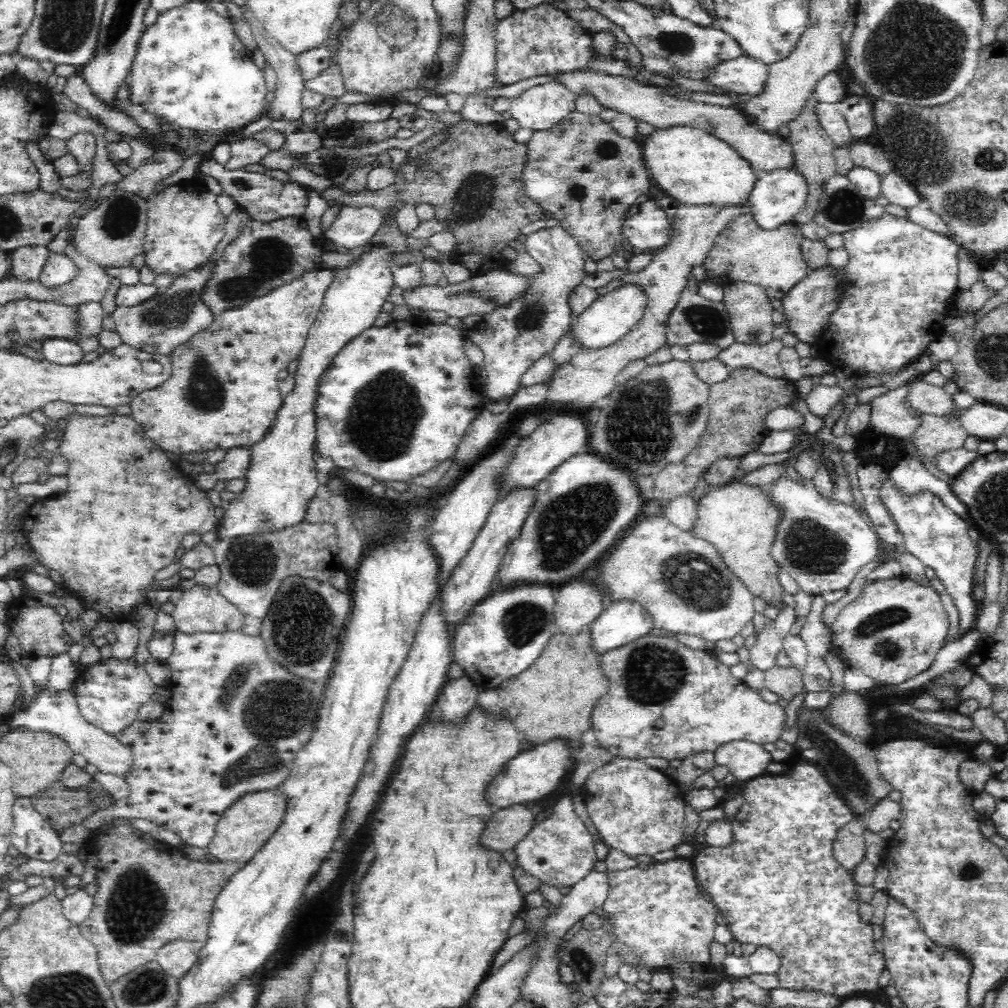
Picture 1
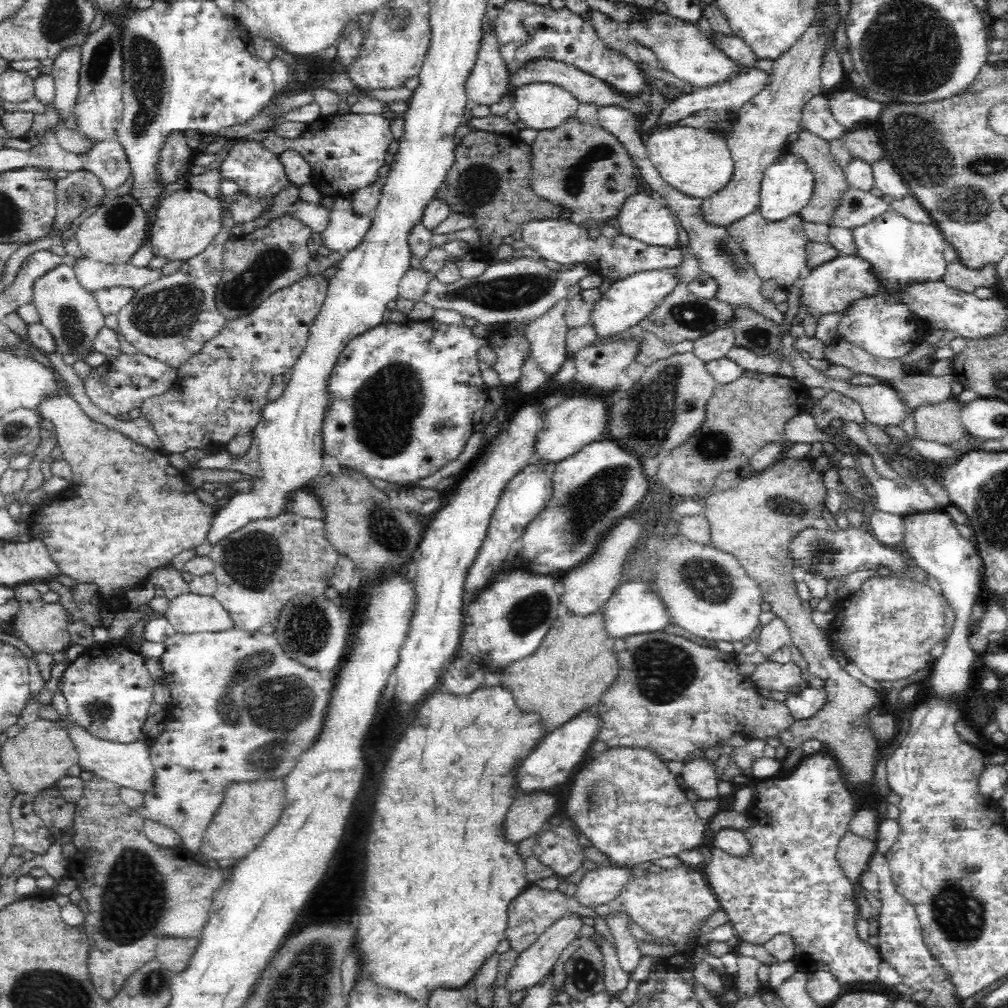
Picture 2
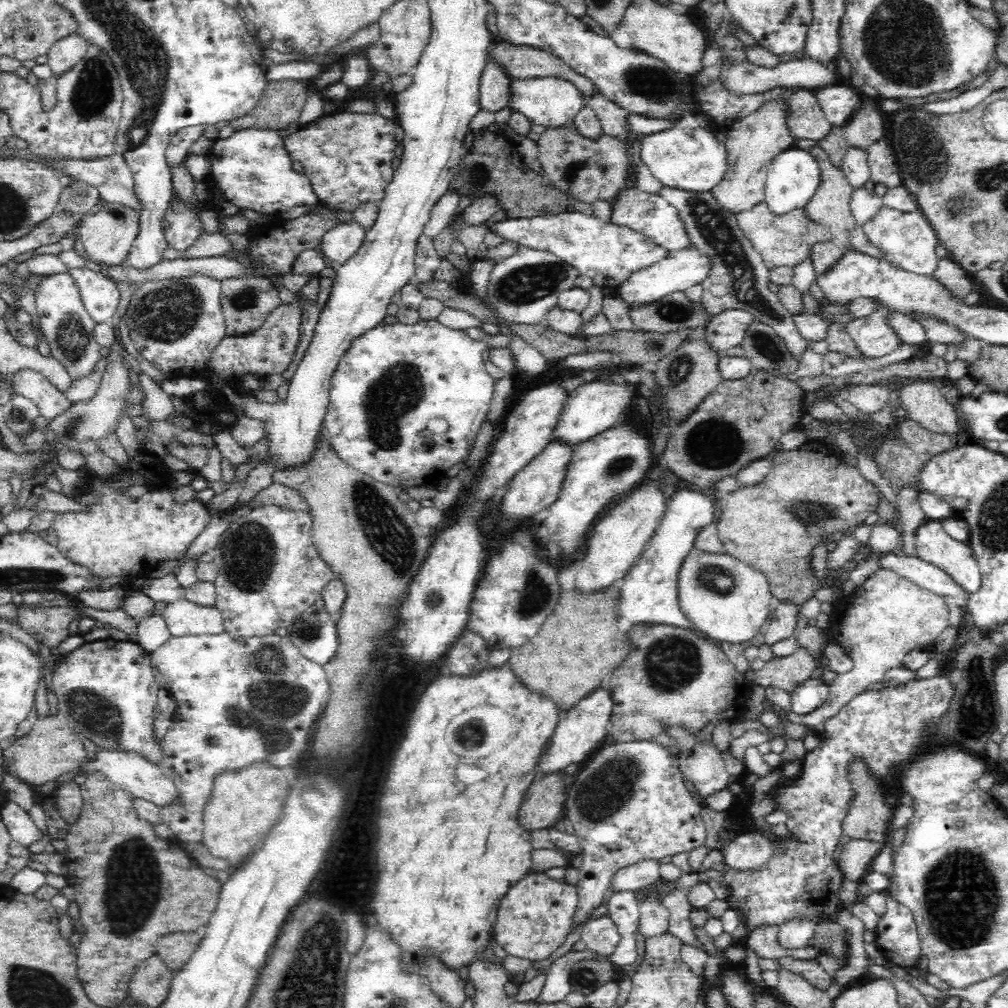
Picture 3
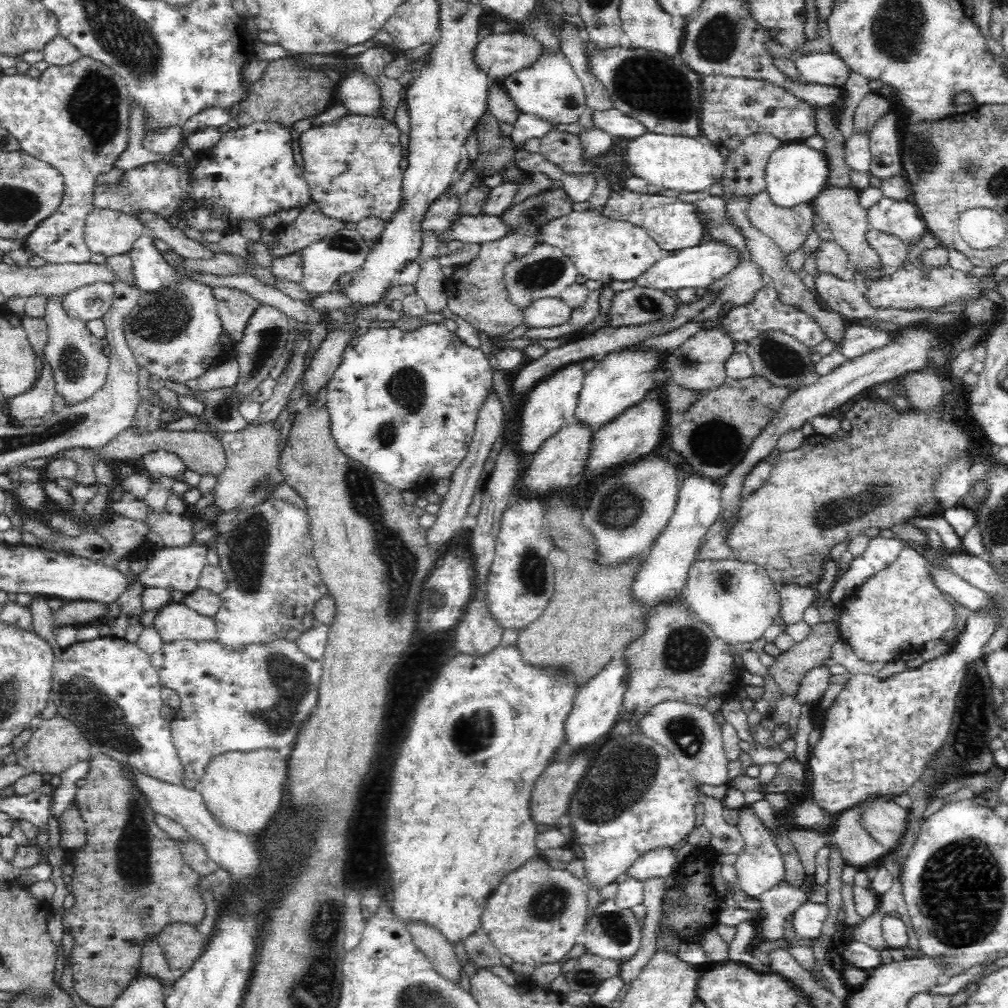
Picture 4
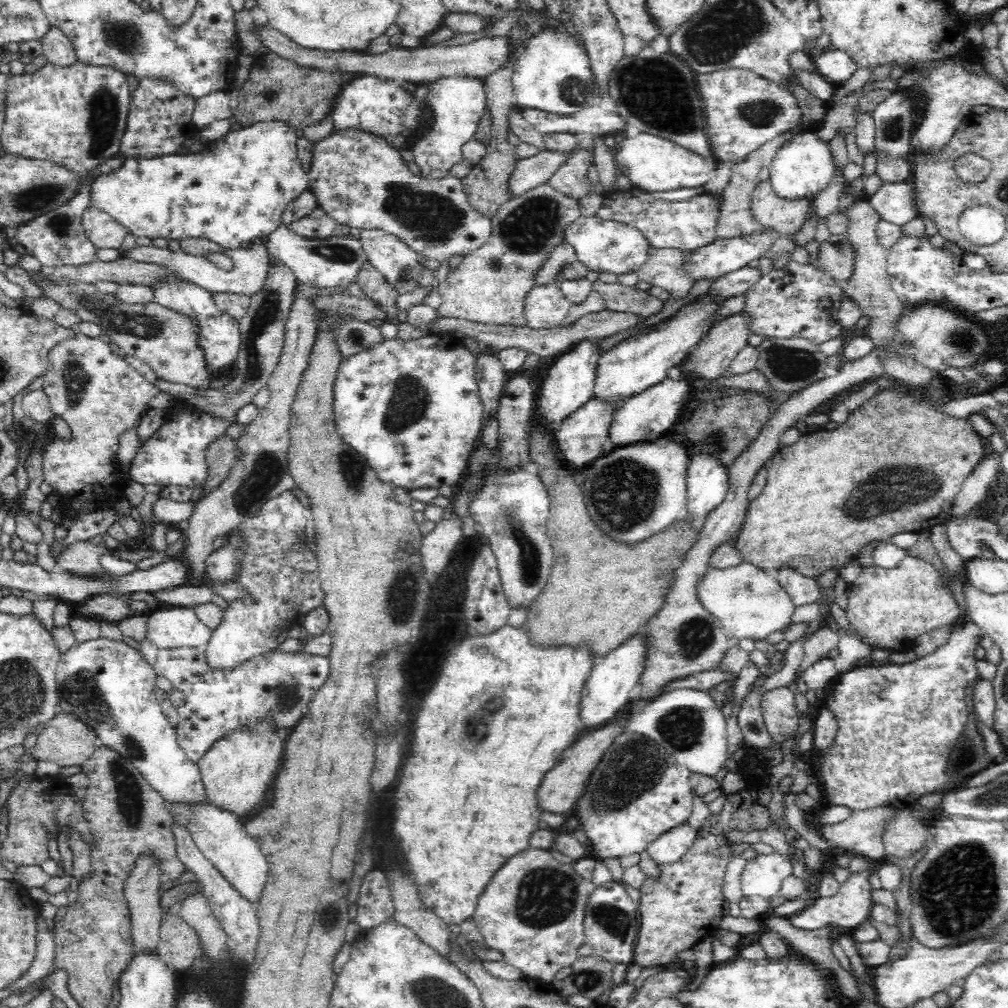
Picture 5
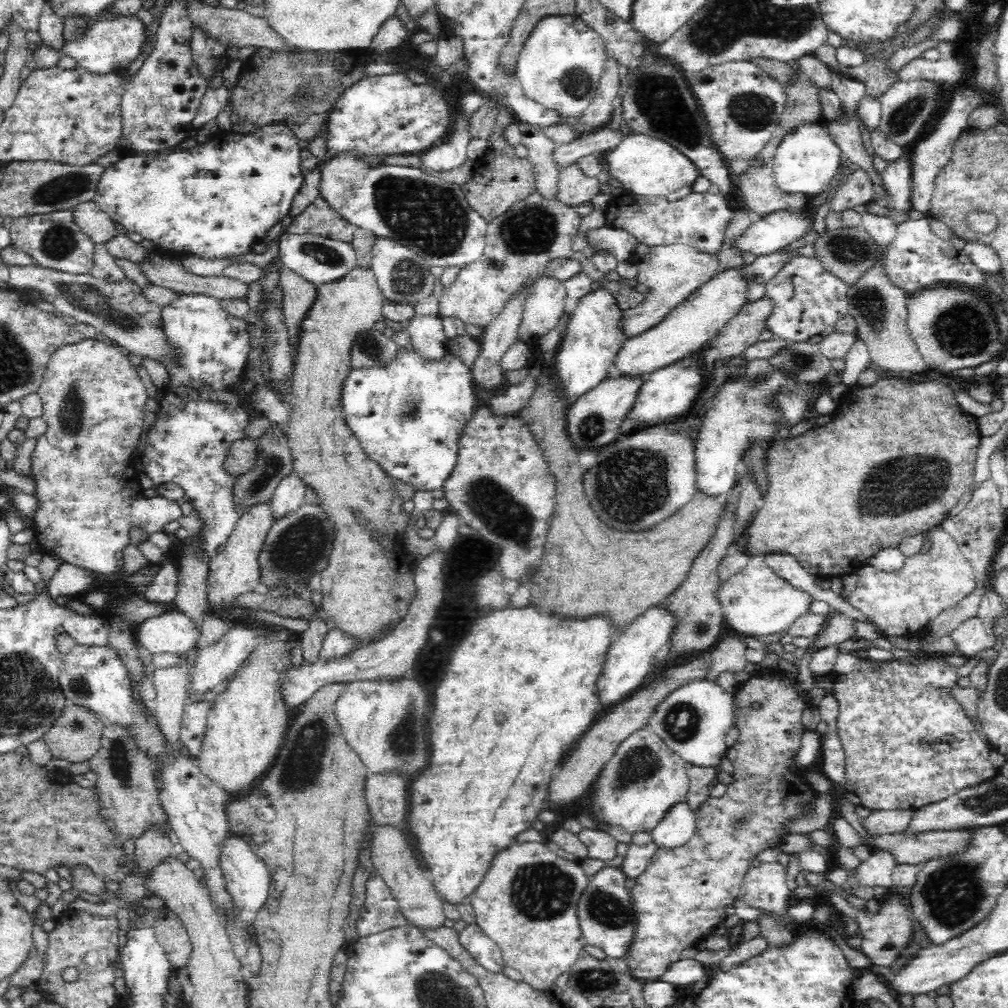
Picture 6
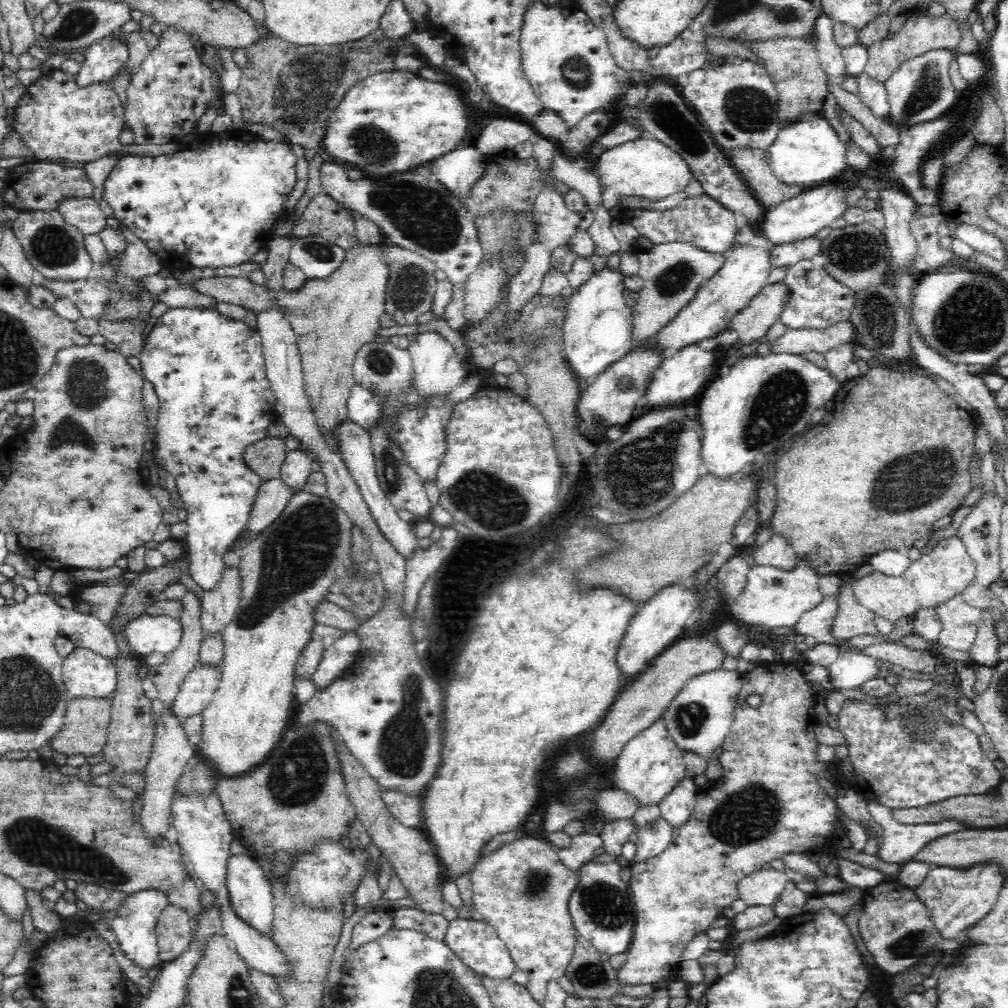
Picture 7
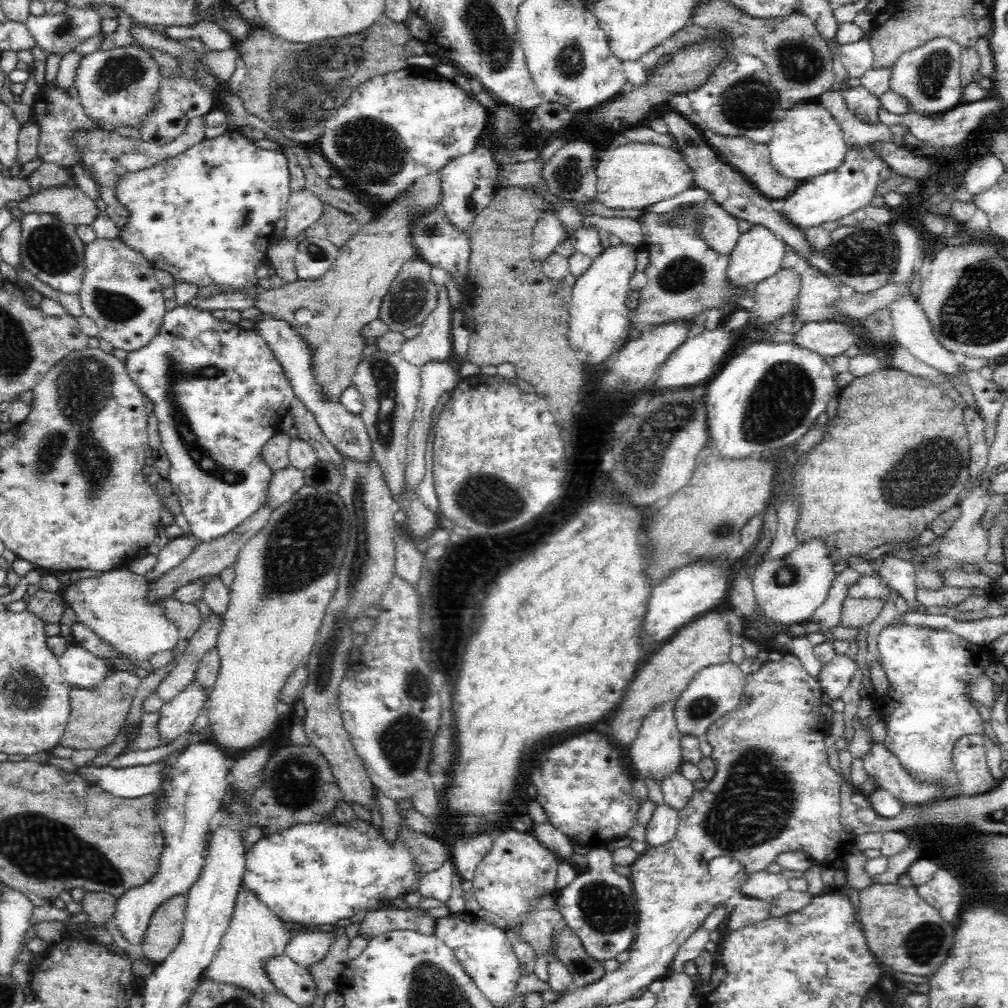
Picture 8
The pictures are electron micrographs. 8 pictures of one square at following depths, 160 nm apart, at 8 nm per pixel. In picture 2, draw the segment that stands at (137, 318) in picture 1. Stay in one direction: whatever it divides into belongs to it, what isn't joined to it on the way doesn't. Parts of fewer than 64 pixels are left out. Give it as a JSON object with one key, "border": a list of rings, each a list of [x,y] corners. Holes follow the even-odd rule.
{"border":[[[226,206],[222,212],[220,233],[203,254],[182,264],[177,272],[136,290],[132,302],[117,312],[120,334],[139,353],[178,368],[199,350],[203,342],[214,338],[224,328],[226,319],[215,305],[215,290],[223,272],[225,242],[235,225],[231,206]]]}

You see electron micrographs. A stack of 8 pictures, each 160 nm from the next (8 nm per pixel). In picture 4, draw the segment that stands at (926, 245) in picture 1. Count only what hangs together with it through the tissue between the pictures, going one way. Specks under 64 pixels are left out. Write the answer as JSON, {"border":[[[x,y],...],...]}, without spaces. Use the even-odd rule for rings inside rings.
{"border":[[[882,198],[867,211],[867,218],[869,230],[898,238],[906,250],[916,246],[927,231],[917,206],[911,200],[893,202]],[[852,323],[845,332],[840,352],[850,359],[860,358],[874,350],[880,350],[892,342],[890,332],[881,332],[874,327]]]}

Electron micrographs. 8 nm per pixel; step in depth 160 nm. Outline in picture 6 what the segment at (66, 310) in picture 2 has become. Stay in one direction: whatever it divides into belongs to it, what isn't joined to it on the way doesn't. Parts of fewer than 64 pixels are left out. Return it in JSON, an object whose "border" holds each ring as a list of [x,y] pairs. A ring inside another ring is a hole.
{"border":[[[84,339],[82,342],[70,343],[58,347],[49,358],[47,369],[42,379],[42,384],[37,390],[40,399],[42,399],[42,418],[47,424],[46,432],[40,435],[35,444],[35,450],[31,455],[30,477],[36,482],[34,497],[38,500],[38,508],[34,512],[36,519],[36,528],[34,528],[34,536],[38,536],[40,550],[46,553],[56,553],[58,557],[64,561],[84,568],[86,570],[98,571],[105,575],[112,575],[118,570],[116,569],[117,560],[114,554],[119,550],[123,550],[124,546],[130,543],[130,528],[136,526],[144,530],[146,533],[160,532],[168,522],[178,520],[182,516],[180,506],[176,501],[162,497],[158,493],[146,494],[145,491],[137,485],[137,472],[130,466],[130,459],[134,450],[136,450],[140,434],[142,432],[142,421],[144,420],[144,412],[146,410],[147,392],[140,376],[136,371],[136,367],[129,359],[116,350],[113,343],[100,342],[100,340]]]}

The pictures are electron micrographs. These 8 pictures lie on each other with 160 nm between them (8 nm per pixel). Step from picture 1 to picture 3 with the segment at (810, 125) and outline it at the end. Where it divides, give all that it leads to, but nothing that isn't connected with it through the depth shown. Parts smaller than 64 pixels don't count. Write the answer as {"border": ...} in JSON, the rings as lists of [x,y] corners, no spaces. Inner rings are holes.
{"border":[[[820,145],[810,146],[807,151],[814,157],[814,160],[818,163],[820,169],[821,182],[818,190],[814,194],[814,197],[808,202],[808,205],[803,209],[806,212],[810,222],[814,222],[826,227],[833,240],[839,244],[846,245],[848,248],[847,236],[850,234],[850,230],[856,228],[856,221],[850,213],[850,198],[855,190],[854,187],[848,183],[848,179],[842,172],[841,167],[834,165],[830,160],[828,153]]]}

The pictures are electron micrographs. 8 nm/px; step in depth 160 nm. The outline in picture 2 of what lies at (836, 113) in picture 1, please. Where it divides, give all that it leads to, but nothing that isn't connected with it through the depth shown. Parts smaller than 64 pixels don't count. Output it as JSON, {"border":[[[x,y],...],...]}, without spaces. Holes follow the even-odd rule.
{"border":[[[818,94],[806,103],[800,126],[827,141],[842,139],[846,133],[845,128],[832,115],[828,97],[824,94]]]}

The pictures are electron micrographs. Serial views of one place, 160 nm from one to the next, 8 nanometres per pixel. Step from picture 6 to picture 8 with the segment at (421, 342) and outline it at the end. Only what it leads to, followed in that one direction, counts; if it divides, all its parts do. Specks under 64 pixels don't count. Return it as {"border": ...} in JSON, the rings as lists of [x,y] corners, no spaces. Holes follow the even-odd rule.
{"border":[[[452,357],[448,359],[430,359],[423,362],[419,366],[420,388],[416,395],[416,406],[414,414],[412,415],[412,422],[408,429],[408,444],[406,456],[406,483],[412,489],[418,489],[418,485],[422,482],[425,475],[425,461],[424,454],[426,450],[426,439],[428,437],[428,430],[430,430],[430,422],[432,422],[432,412],[436,410],[436,404],[440,400],[440,396],[444,392],[452,393],[456,388],[462,375],[458,375],[458,370],[454,365]]]}

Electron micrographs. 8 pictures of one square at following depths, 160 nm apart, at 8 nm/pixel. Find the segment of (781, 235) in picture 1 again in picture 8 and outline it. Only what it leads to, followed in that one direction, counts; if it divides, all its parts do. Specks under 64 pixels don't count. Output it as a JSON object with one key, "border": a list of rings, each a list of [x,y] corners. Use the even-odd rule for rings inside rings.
{"border":[[[705,127],[701,129],[706,137],[706,142],[720,154],[723,160],[738,171],[762,197],[770,200],[778,206],[778,201],[786,199],[794,193],[802,182],[794,179],[784,178],[772,165],[769,155],[769,148],[764,144],[756,144],[743,136],[726,138],[710,132]]]}

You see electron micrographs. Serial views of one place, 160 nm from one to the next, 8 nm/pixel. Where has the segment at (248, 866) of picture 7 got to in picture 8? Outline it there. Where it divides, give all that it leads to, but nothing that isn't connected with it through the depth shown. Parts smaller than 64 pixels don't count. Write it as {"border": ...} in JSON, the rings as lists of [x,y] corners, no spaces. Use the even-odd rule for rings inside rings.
{"border":[[[240,882],[230,926],[222,936],[219,950],[206,968],[205,976],[221,983],[248,987],[263,1002],[266,991],[278,991],[266,976],[263,962],[268,957],[284,954],[290,939],[290,932],[284,929],[283,920],[254,891],[246,889]]]}

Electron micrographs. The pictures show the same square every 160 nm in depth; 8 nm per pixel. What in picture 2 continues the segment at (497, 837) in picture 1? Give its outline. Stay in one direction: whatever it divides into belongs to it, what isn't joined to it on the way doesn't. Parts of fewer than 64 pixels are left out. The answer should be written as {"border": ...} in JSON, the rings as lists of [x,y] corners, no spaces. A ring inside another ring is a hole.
{"border":[[[537,791],[524,797],[516,796],[510,812],[504,818],[504,828],[501,830],[503,840],[517,844],[538,834],[542,825],[547,823],[557,810],[555,797],[546,791]]]}

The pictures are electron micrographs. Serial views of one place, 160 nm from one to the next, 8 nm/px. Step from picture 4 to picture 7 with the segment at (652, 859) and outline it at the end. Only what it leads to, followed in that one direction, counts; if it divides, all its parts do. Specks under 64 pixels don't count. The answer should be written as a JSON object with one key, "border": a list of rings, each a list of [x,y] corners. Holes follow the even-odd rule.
{"border":[[[685,778],[672,793],[668,794],[660,804],[660,813],[664,823],[668,824],[672,831],[688,823],[695,810],[696,785],[692,780]]]}

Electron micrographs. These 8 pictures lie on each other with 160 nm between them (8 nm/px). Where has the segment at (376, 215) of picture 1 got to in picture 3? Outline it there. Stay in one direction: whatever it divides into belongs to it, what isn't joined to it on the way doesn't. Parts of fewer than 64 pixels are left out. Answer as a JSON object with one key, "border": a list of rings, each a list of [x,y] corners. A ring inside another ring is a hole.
{"border":[[[356,220],[339,222],[321,238],[318,250],[320,254],[337,266],[344,264],[350,256],[362,246],[365,230]]]}

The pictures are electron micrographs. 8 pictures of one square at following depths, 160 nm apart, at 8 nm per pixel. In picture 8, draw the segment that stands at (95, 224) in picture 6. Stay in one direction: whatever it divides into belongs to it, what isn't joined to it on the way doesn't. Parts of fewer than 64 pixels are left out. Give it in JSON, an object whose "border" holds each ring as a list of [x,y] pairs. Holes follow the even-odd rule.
{"border":[[[53,187],[40,195],[28,196],[18,201],[18,210],[24,214],[46,212],[58,220],[78,226],[92,226],[101,212],[92,198],[88,198],[78,188]]]}

